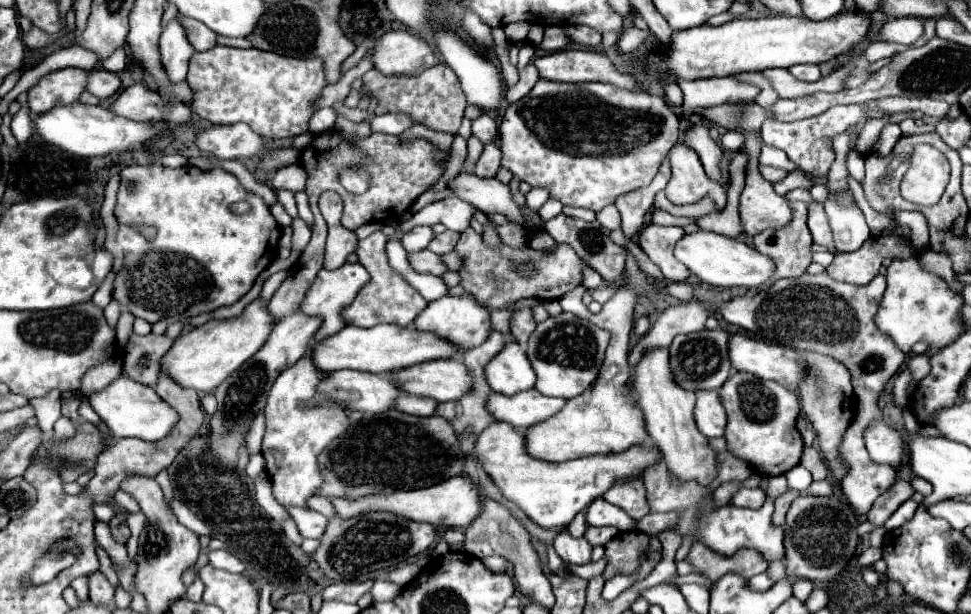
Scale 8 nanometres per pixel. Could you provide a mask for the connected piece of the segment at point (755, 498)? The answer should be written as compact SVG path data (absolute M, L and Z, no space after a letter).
M741 487L730 502L734 506L740 506L740 508L760 508L764 504L765 499L766 495L763 490Z

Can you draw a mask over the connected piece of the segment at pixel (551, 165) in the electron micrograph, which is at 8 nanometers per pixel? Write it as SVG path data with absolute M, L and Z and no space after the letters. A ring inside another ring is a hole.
M540 78L536 86L506 108L502 116L502 166L514 172L532 188L546 188L550 198L566 206L602 210L614 204L618 196L648 186L656 176L662 160L680 138L680 118L672 112L662 96L650 92L628 92L618 86L584 82L550 82Z

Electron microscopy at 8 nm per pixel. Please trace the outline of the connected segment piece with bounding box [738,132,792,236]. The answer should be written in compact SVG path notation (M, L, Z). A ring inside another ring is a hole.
M742 132L744 136L744 146L738 150L742 154L748 156L748 164L746 164L746 186L740 194L740 222L742 222L742 230L750 236L766 230L766 228L776 228L776 226L786 226L792 218L792 212L786 204L784 196L778 196L772 188L772 184L768 180L762 178L760 170L758 170L758 156L762 150L762 138L758 132Z

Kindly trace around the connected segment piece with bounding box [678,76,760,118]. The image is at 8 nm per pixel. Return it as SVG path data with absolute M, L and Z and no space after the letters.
M732 76L728 78L706 78L706 80L694 80L694 82L684 82L678 80L678 86L684 92L684 118L690 118L694 110L700 108L710 108L724 104L728 100L756 100L760 94L760 88L742 80L736 80Z

